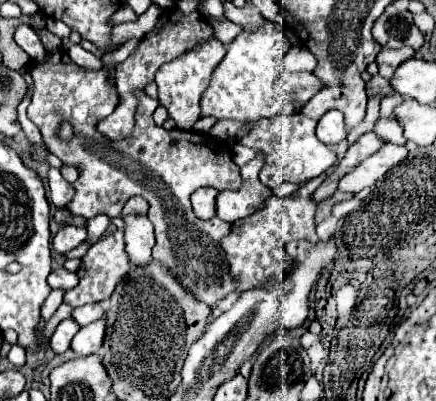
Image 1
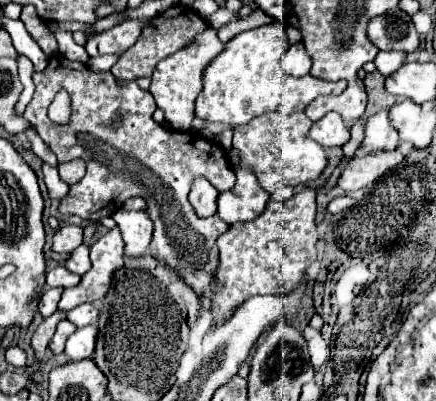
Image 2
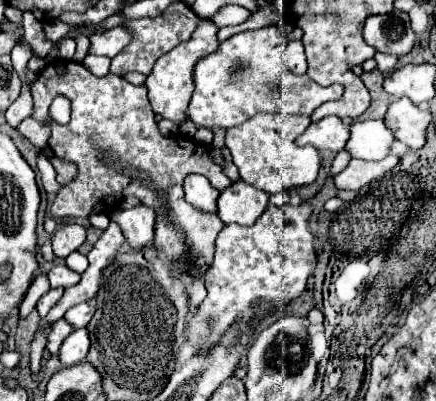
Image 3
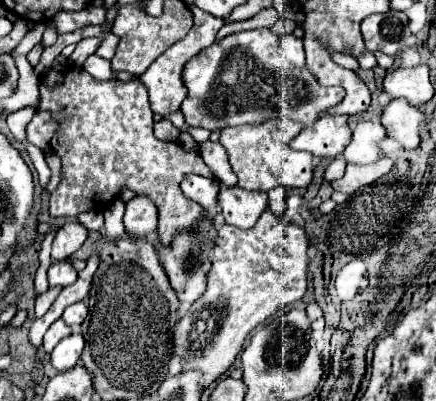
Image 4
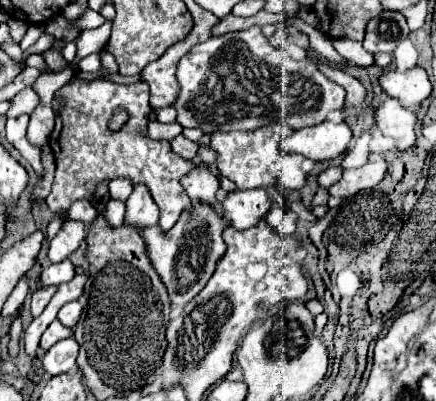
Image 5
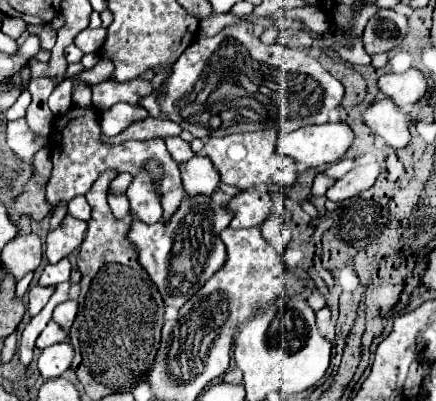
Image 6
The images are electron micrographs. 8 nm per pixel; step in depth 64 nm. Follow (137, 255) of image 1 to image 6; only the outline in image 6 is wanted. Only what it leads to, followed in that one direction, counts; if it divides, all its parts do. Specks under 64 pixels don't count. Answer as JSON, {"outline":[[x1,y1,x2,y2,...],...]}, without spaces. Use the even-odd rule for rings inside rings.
{"outline":[[148,164,144,172,138,172,132,178,126,190,130,212,146,224,154,224,162,218,162,204,160,192,156,192,156,180,160,180,160,164]]}

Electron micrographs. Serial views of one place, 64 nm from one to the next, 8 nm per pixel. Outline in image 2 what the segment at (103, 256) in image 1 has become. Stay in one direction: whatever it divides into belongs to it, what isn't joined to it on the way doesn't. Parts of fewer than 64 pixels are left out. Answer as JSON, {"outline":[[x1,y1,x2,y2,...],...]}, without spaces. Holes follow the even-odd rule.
{"outline":[[118,228,108,230,92,244,90,262,92,268,82,276,80,284,64,290,58,310,68,312,78,304,96,302,106,296,114,270,124,266,124,240]]}

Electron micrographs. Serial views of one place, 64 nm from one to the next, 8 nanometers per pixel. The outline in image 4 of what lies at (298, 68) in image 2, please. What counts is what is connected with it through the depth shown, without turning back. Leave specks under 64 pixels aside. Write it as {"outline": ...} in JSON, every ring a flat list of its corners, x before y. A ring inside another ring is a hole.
{"outline":[[282,34,280,36,280,50,284,52,286,58,290,58,290,62,294,66,304,66,304,48,302,48,302,40,298,40,292,34]]}

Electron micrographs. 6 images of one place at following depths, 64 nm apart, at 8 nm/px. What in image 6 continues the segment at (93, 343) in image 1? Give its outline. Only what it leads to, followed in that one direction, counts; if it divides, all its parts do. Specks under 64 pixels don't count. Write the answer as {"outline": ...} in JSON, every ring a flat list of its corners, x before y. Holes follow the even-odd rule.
{"outline":[[66,340,42,350,38,358,38,372,44,380,58,378,62,372,70,368,70,364,72,364,72,346]]}

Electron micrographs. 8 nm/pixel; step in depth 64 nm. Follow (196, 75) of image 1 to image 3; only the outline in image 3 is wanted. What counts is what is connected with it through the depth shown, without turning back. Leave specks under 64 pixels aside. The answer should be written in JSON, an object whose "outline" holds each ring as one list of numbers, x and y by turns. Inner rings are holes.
{"outline":[[202,18,200,24,196,26,196,32,192,32,190,40,186,40,184,44,178,44,176,48,172,48,172,52,166,52,164,56,160,56,160,60,156,60,152,72,146,76,148,98,150,98,152,110,156,114,160,114,162,118,168,118,176,124,180,124,186,118,186,108,188,108,190,96,194,92,194,84,192,84,194,66,200,58,204,58,206,54,210,54,218,48,216,32,218,32,218,26,212,20]]}

